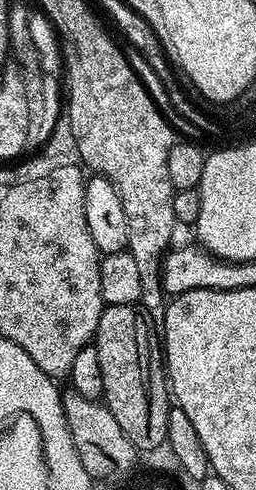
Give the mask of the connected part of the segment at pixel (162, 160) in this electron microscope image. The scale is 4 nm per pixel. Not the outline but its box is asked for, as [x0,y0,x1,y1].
[61,65,177,325]

